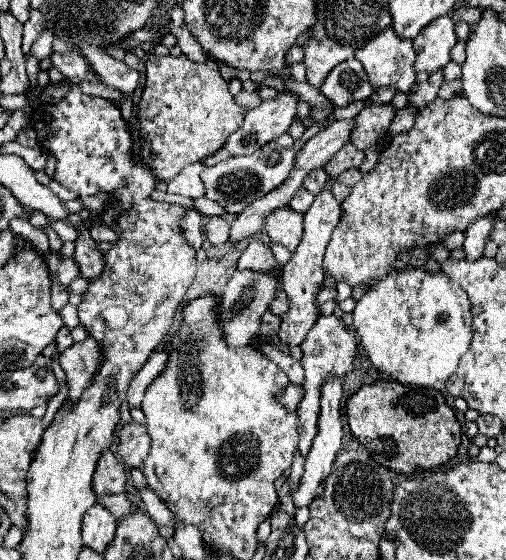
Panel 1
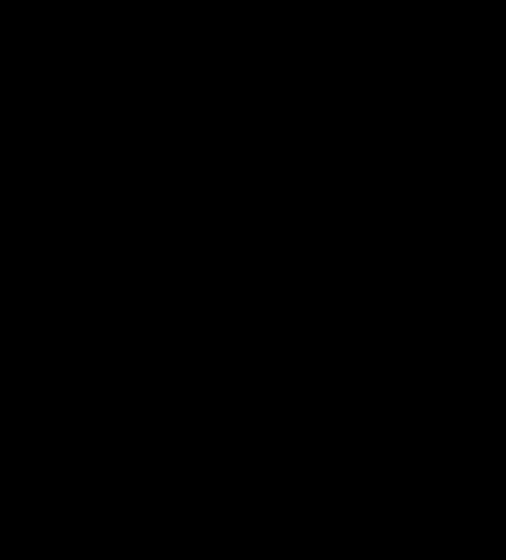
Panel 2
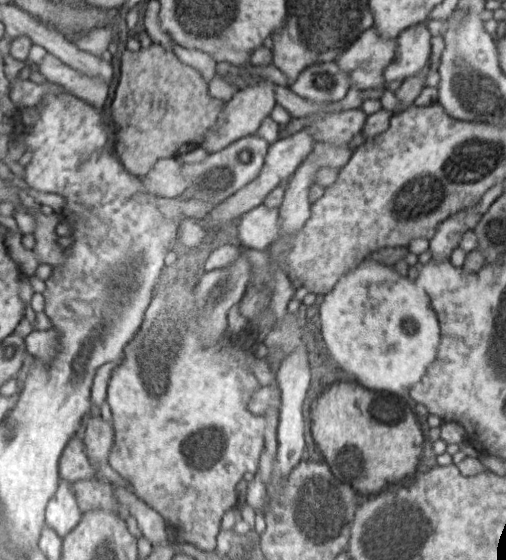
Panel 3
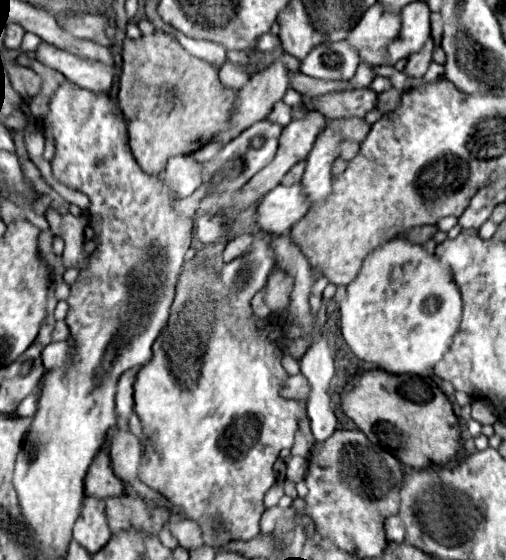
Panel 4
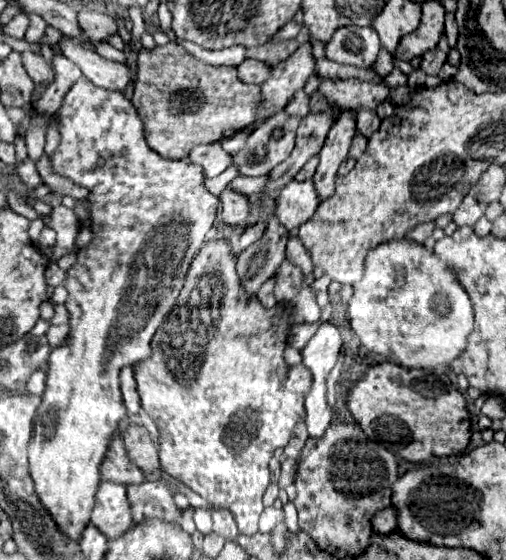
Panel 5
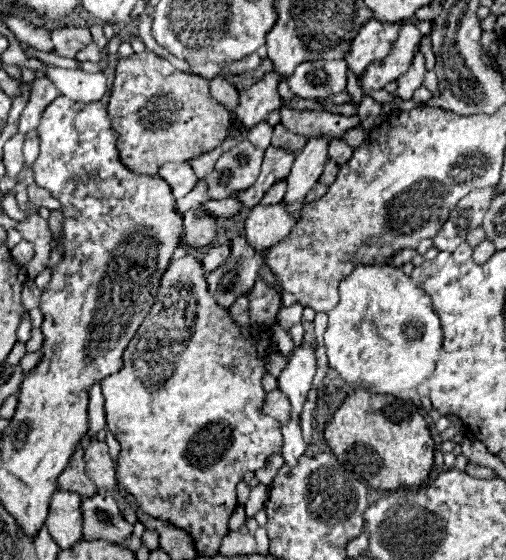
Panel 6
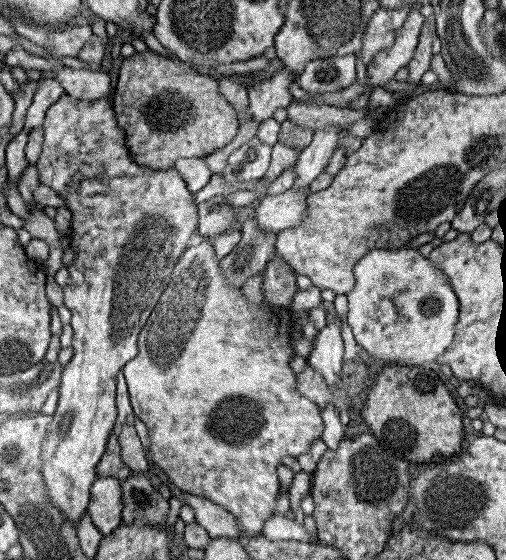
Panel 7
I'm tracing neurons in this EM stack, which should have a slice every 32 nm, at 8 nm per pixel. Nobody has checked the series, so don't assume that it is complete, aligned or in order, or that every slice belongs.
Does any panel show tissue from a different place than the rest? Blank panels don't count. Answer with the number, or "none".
none

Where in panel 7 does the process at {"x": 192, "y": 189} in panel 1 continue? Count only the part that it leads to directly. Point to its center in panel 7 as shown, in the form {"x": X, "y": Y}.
{"x": 197, "y": 171}

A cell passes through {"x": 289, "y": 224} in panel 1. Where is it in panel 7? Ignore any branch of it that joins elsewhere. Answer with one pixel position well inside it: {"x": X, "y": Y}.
{"x": 280, "y": 213}

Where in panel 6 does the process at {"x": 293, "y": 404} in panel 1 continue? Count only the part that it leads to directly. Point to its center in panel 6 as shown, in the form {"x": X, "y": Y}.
{"x": 276, "y": 404}

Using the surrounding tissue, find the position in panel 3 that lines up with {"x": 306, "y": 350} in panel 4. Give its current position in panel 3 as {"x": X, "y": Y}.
{"x": 284, "y": 356}

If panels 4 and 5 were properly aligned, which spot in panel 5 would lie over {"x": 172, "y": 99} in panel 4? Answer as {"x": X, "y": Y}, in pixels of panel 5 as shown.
{"x": 189, "y": 103}

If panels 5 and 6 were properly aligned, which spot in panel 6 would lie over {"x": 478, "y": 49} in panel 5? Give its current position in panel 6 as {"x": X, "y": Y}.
{"x": 454, "y": 72}

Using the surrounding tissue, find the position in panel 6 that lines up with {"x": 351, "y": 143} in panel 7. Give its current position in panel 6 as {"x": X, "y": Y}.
{"x": 343, "y": 151}

